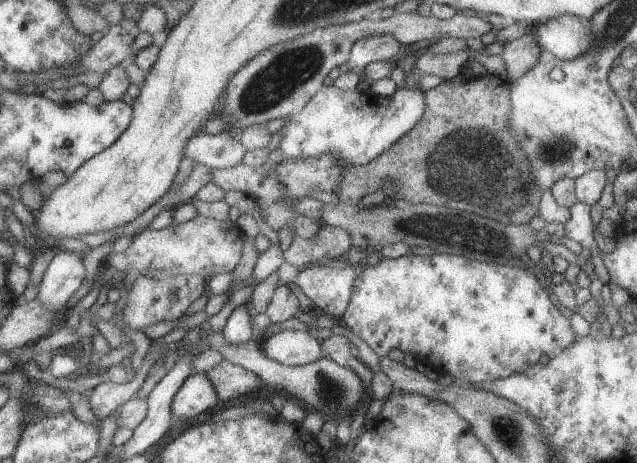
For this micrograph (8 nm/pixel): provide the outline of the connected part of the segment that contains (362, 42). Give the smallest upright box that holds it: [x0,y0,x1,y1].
[345,34,403,75]

